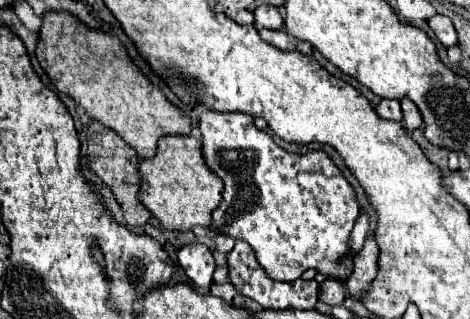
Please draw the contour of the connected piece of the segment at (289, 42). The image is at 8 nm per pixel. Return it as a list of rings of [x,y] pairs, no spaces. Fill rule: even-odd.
[[[260,29],[260,37],[266,43],[278,47],[280,51],[298,51],[298,53],[304,53],[304,55],[312,53],[312,45],[310,43],[304,43],[304,41],[294,39],[292,35],[286,35],[284,29],[278,29],[278,31],[274,31],[274,29]]]

